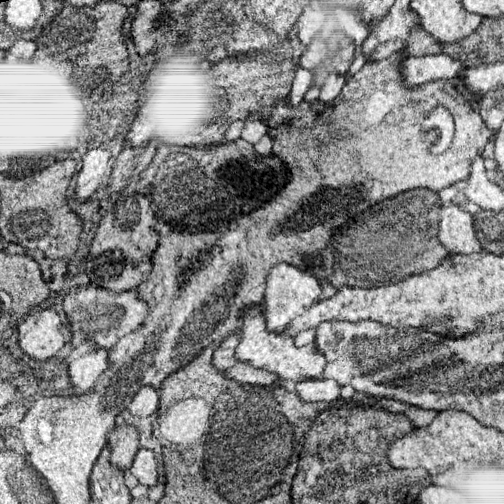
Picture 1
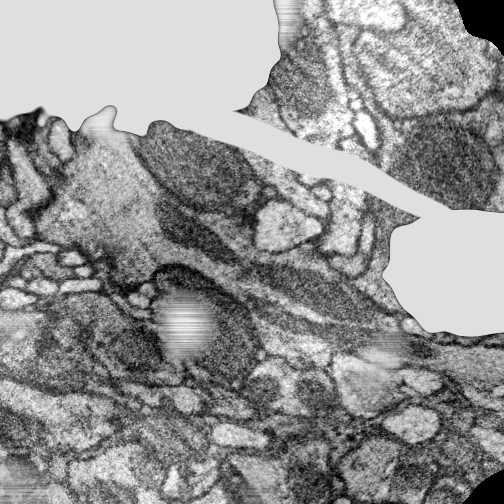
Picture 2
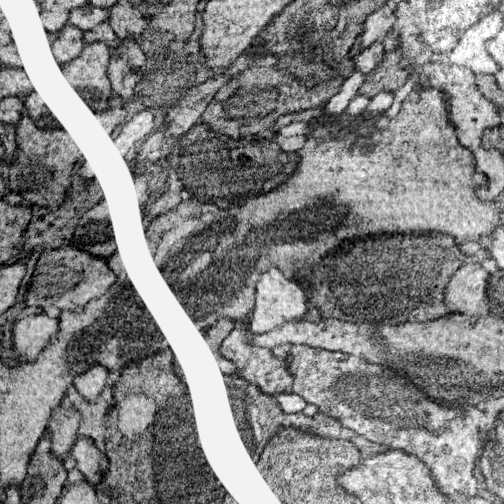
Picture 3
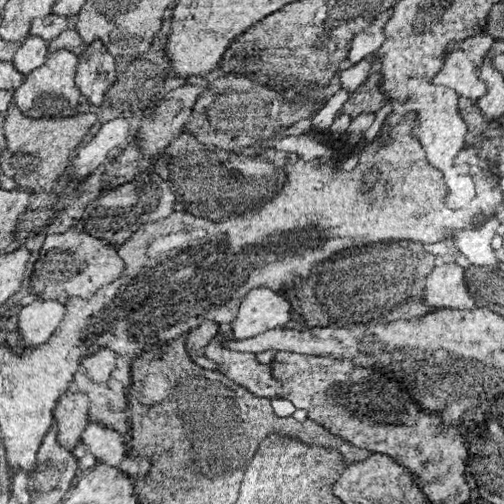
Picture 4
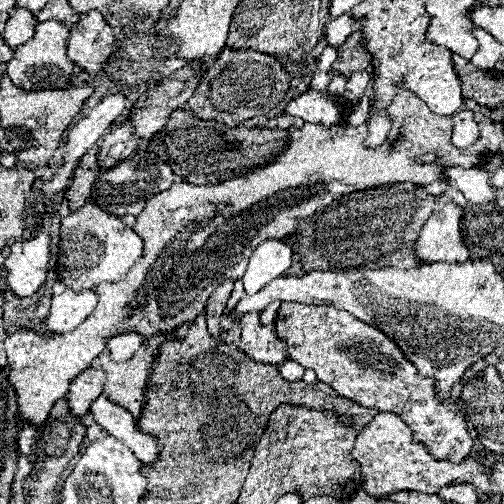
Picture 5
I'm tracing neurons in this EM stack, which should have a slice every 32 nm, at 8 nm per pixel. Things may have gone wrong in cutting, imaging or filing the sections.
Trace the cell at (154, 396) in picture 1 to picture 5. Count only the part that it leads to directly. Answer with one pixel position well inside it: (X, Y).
(121, 349)

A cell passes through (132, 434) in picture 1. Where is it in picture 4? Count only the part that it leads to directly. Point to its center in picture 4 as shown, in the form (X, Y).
(72, 415)

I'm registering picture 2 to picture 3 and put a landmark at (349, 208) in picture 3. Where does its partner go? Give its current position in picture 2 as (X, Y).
(167, 219)

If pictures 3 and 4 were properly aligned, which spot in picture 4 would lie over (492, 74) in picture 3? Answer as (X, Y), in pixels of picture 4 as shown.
(474, 95)

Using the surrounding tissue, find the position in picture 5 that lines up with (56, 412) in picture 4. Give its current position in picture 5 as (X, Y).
(75, 380)

